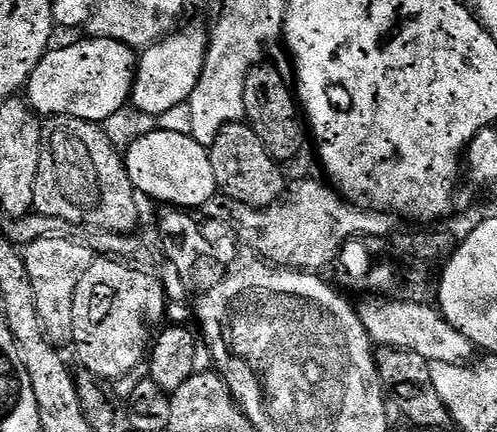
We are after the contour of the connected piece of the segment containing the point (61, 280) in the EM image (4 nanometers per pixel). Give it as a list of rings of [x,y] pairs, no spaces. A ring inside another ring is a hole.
[[[42,238],[29,244],[23,251],[23,263],[33,280],[33,300],[37,300],[37,316],[41,316],[41,328],[45,336],[57,348],[70,343],[73,339],[73,296],[81,276],[97,260],[95,251],[84,242],[65,240],[64,238]]]

